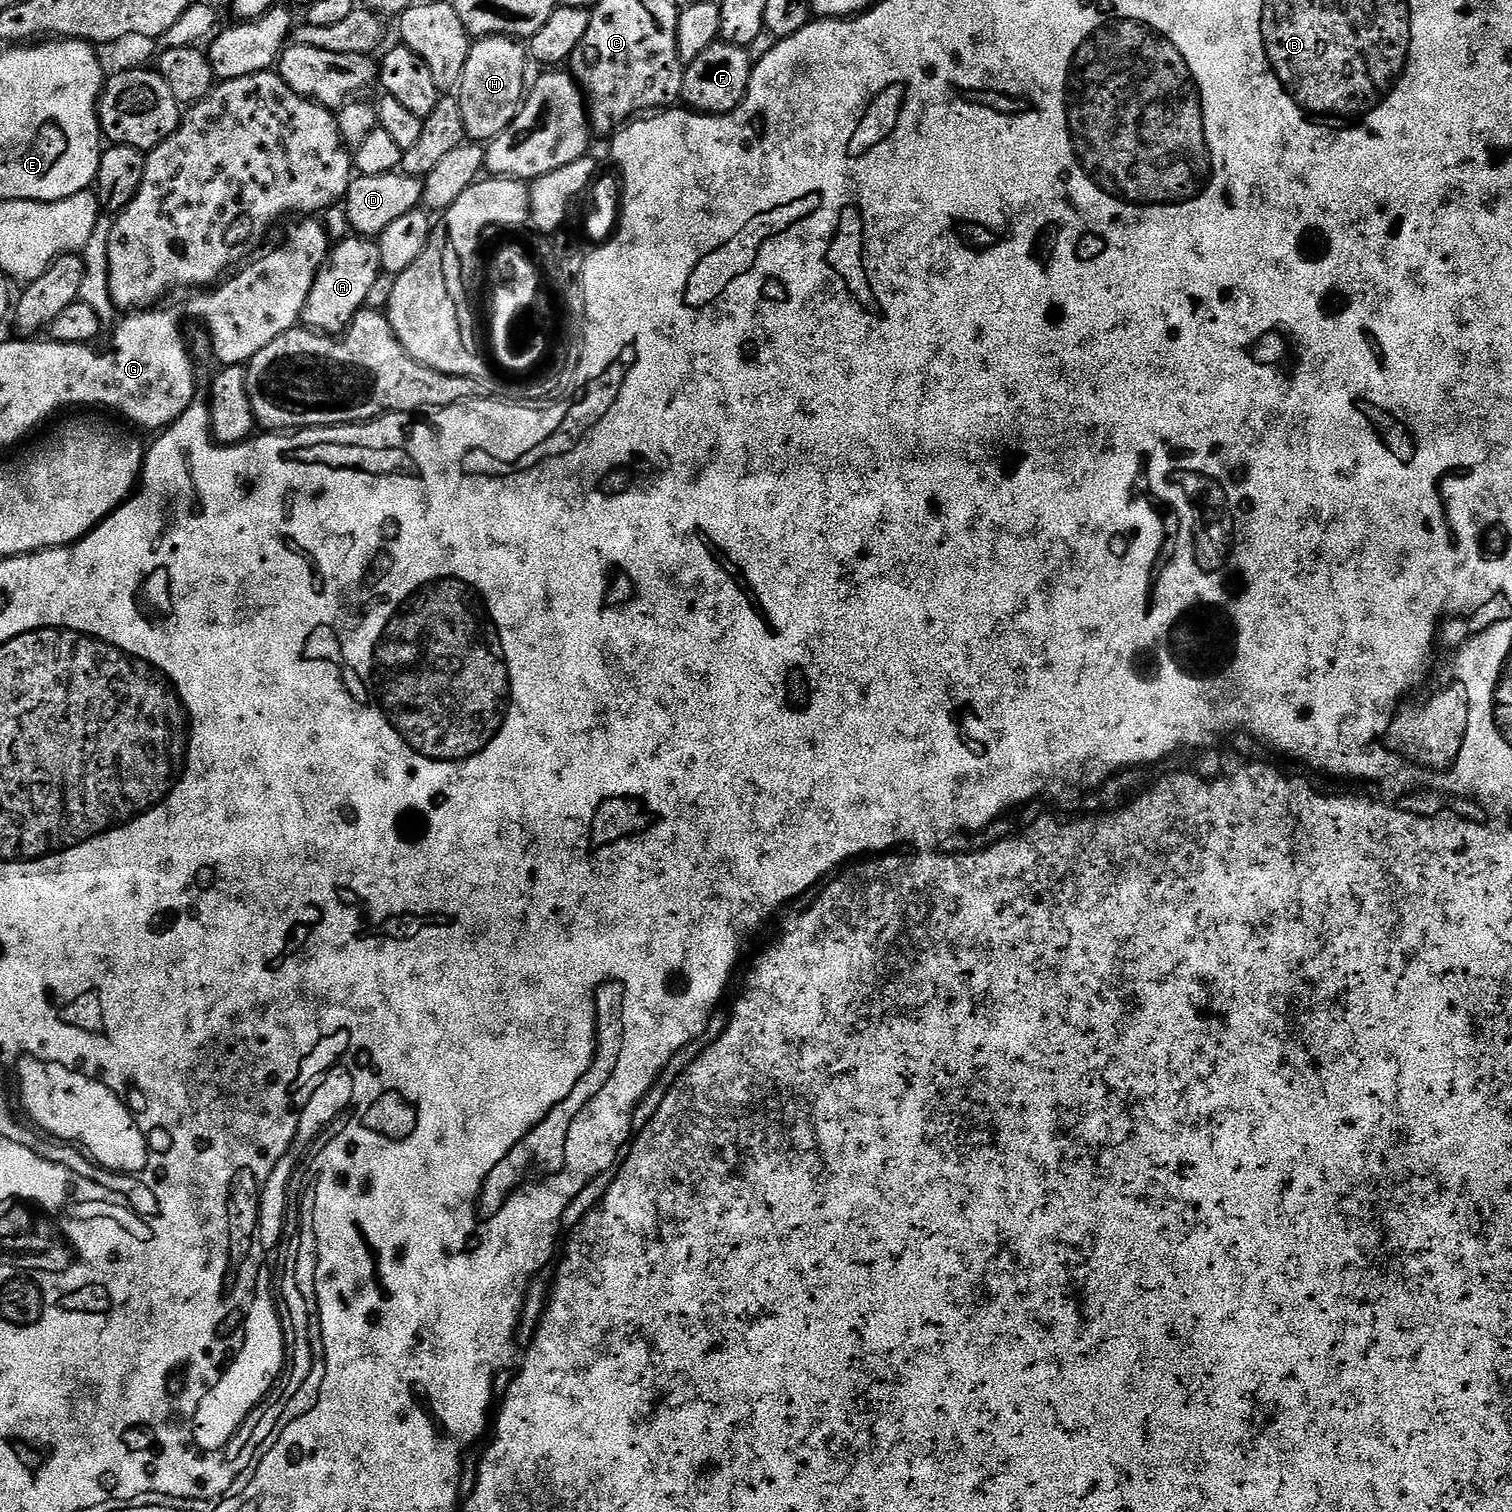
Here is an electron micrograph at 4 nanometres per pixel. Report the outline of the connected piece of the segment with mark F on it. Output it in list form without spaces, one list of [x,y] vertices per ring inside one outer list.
[[[717,42],[702,50],[684,69],[680,100],[693,112],[705,116],[724,116],[743,102],[748,93],[754,61],[749,49]]]

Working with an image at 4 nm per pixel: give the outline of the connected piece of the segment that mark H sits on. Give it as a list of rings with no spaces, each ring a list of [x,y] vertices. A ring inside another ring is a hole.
[[[485,36],[469,47],[458,89],[462,122],[469,141],[490,142],[514,122],[526,96],[524,75],[528,72],[528,64],[530,56],[525,45],[510,36]]]

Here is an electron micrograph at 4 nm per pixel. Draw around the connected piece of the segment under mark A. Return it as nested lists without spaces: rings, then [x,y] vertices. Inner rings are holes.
[[[359,234],[349,235],[349,240],[344,240],[340,245],[333,247],[328,253],[320,272],[316,275],[316,281],[304,307],[303,323],[313,332],[321,334],[340,334],[347,329],[348,325],[366,305],[366,294],[370,294],[370,286],[382,274],[380,267],[380,245],[375,239],[365,238]]]

